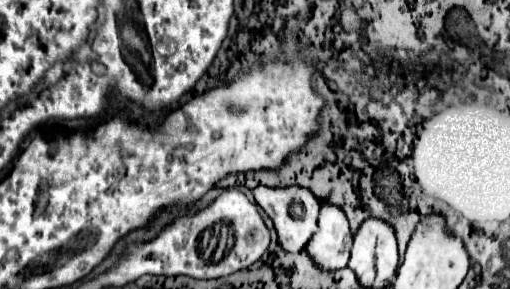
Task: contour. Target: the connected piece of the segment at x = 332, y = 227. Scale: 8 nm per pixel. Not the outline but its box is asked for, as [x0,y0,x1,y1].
[307,202,353,272]

